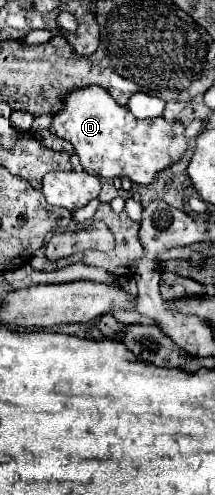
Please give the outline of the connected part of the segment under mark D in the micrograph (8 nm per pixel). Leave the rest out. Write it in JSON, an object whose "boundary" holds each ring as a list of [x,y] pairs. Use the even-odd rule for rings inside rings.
{"boundary":[[[84,86],[64,96],[62,108],[52,116],[52,132],[74,146],[86,172],[102,178],[130,178],[148,184],[154,176],[178,160],[188,148],[182,124],[170,124],[162,116],[138,120],[118,106],[102,86]]]}

